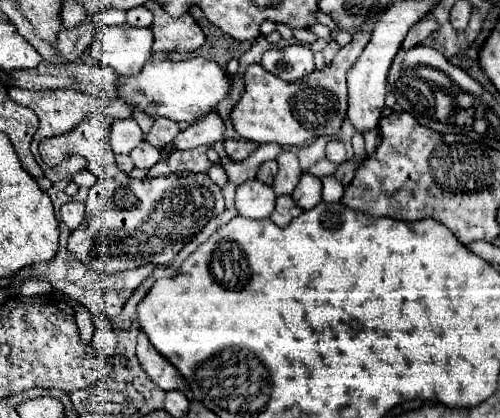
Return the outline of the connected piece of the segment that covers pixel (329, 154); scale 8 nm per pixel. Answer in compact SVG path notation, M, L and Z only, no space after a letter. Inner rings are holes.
M330 140L326 144L326 158L332 160L332 162L338 162L338 164L346 162L346 148L344 148L344 144L340 140Z

